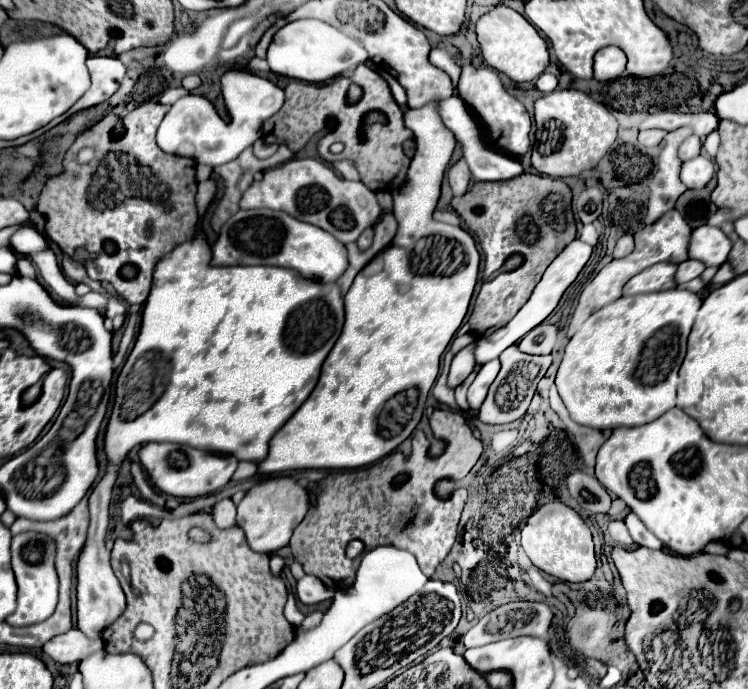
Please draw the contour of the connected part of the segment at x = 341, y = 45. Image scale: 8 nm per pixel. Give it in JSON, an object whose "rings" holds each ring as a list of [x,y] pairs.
{"rings":[[[300,19],[284,25],[274,35],[266,59],[270,63],[270,69],[278,75],[286,75],[308,83],[324,83],[368,61],[368,53],[358,41],[340,33],[336,27],[316,19]]]}

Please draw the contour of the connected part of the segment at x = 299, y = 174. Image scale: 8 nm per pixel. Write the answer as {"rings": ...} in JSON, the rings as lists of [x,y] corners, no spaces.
{"rings":[[[290,159],[278,167],[264,171],[260,181],[254,181],[240,199],[240,209],[274,209],[284,211],[300,221],[316,225],[338,241],[352,243],[364,229],[374,227],[382,215],[376,193],[362,181],[348,181],[336,175],[336,171],[316,159]]]}

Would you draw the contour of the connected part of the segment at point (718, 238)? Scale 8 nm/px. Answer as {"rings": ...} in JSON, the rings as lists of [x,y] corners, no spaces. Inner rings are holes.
{"rings":[[[700,225],[690,233],[688,257],[702,261],[706,267],[720,267],[722,263],[726,263],[730,249],[732,241],[720,227]]]}

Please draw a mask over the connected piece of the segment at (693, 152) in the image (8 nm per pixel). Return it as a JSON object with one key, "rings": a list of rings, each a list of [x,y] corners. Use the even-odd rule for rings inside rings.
{"rings":[[[690,135],[678,149],[678,157],[680,161],[688,161],[688,159],[694,159],[696,155],[700,155],[702,151],[702,141],[696,137],[696,135]]]}

